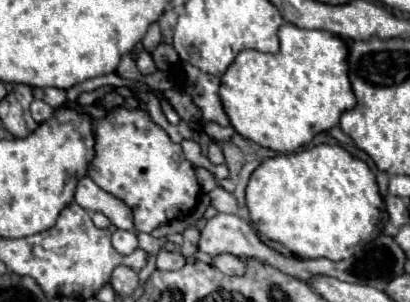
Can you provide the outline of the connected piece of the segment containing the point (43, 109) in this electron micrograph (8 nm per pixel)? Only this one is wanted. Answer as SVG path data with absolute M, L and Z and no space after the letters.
M33 100L33 104L31 104L31 114L33 114L33 118L35 118L35 122L45 122L45 120L49 120L51 116L53 116L53 108L49 106L49 104L45 104L43 100Z

